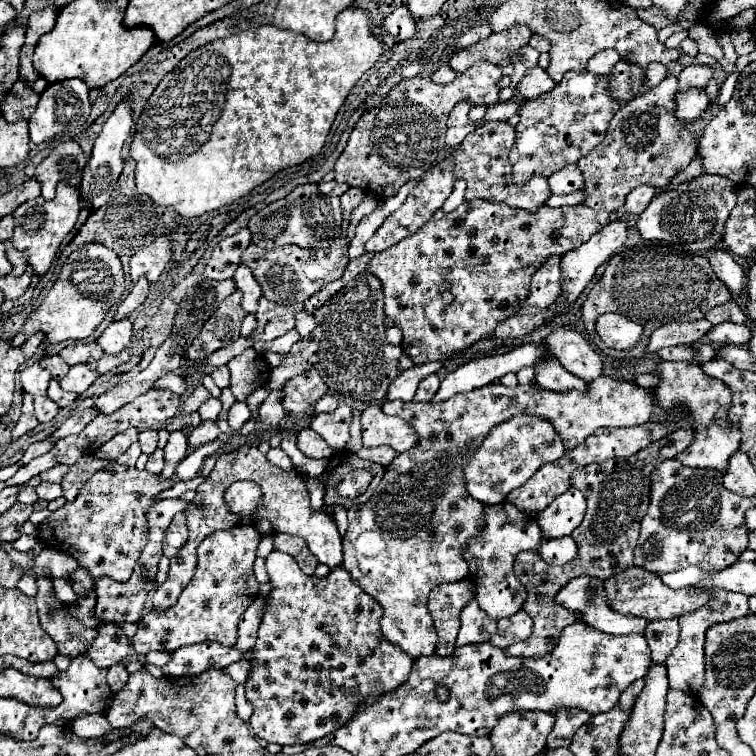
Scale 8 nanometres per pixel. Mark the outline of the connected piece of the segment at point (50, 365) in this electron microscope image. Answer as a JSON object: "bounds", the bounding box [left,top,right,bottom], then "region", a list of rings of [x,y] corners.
{"bounds":[39,355,69,381],"region":[[[59,355],[43,357],[39,363],[41,363],[45,369],[51,371],[51,377],[53,377],[55,381],[61,381],[61,379],[67,375],[67,371],[69,371],[69,365],[67,365]]]}

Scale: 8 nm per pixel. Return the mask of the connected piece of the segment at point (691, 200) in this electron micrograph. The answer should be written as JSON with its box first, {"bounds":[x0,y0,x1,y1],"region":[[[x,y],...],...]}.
{"bounds":[637,175,737,253],"region":[[[701,175],[699,179],[679,185],[671,193],[655,195],[647,209],[637,217],[637,229],[643,239],[677,243],[693,253],[707,253],[723,241],[725,221],[729,219],[735,201],[737,191],[731,179],[723,179],[719,175]]]}

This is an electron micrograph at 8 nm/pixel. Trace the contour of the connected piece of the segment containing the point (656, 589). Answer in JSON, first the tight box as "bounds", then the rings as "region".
{"bounds":[605,565,711,621],"region":[[[635,565],[627,567],[619,575],[611,575],[605,581],[605,591],[607,591],[607,599],[611,601],[611,607],[615,611],[625,613],[625,615],[637,615],[647,621],[677,619],[681,615],[697,611],[699,607],[703,607],[711,599],[709,591],[703,591],[703,589],[695,589],[695,587],[671,589],[659,579],[657,573],[651,573],[651,571],[647,571],[643,567],[635,567]]]}

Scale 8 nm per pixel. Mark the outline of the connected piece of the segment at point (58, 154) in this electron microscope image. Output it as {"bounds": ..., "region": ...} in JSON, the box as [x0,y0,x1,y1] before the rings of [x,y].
{"bounds":[35,141,87,199],"region":[[[77,141],[57,143],[35,169],[35,179],[41,183],[41,195],[45,199],[51,199],[59,181],[77,187],[81,183],[85,163],[87,157],[83,155]]]}

